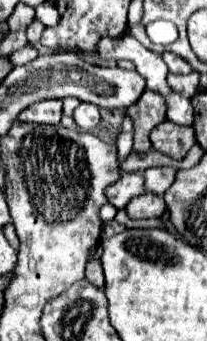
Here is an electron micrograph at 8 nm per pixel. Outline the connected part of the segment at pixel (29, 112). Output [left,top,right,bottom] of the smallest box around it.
[19,101,61,125]

